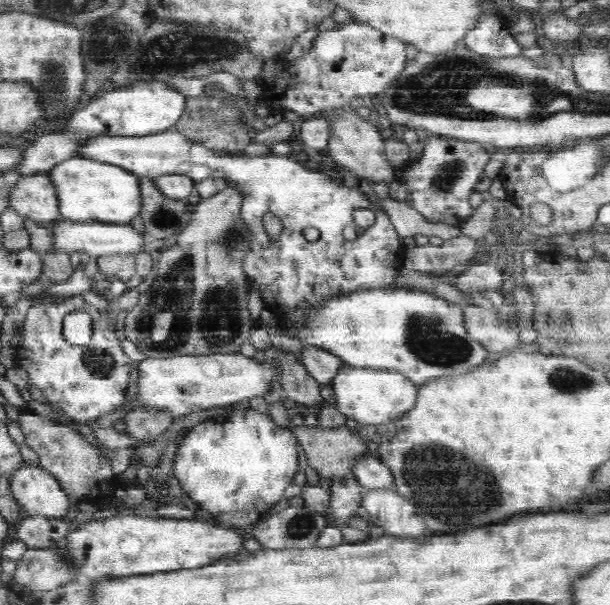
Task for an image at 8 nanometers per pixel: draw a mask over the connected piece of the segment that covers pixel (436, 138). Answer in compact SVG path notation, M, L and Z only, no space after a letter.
M429 133L424 142L422 156L416 161L408 162L399 179L411 194L408 204L429 222L459 226L473 214L468 196L475 191L474 187L482 176L486 175L484 171L492 161L492 153L486 151L485 145L478 141L438 133Z

